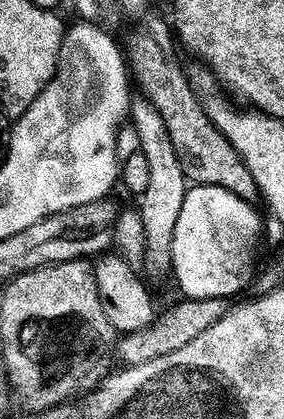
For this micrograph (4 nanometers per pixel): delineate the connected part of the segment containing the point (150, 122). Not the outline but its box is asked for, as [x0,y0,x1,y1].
[129,102,189,269]

